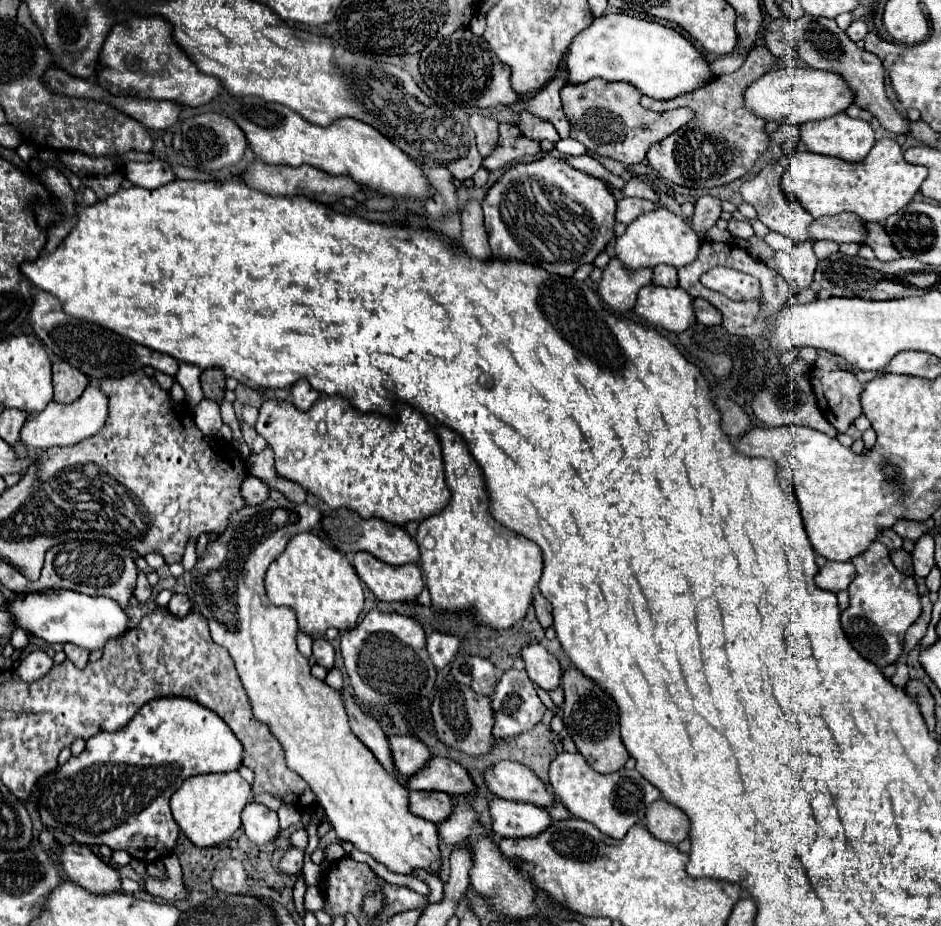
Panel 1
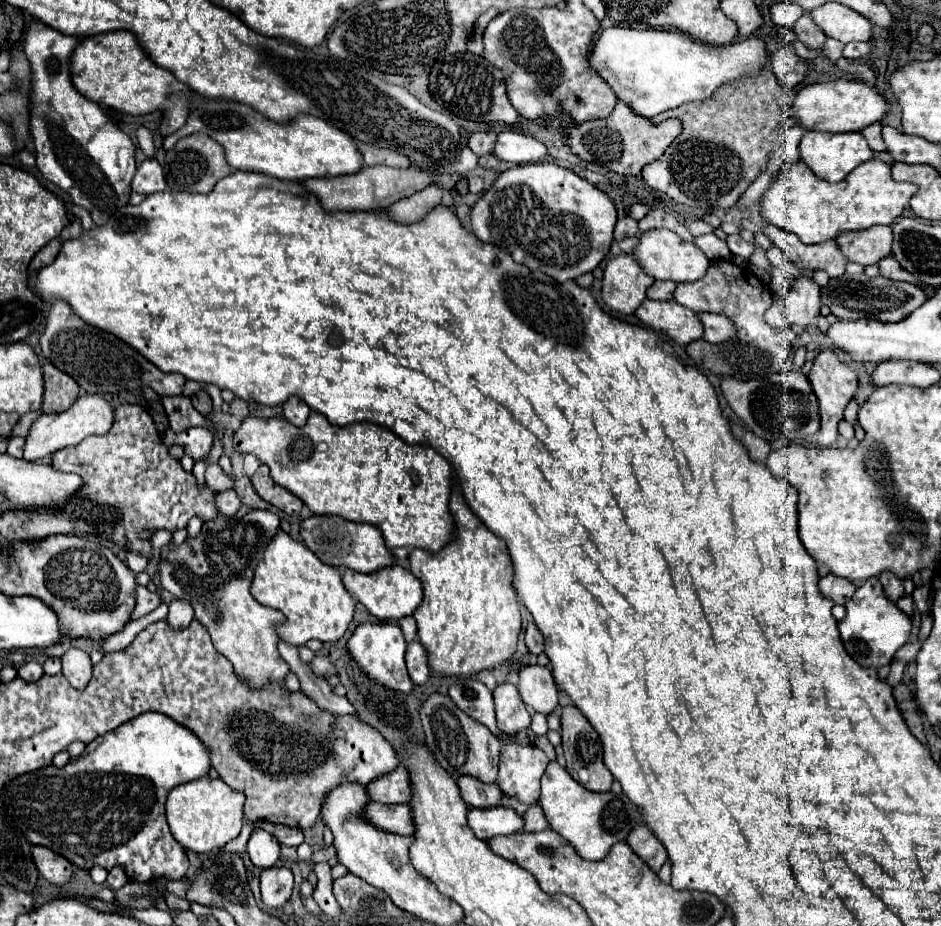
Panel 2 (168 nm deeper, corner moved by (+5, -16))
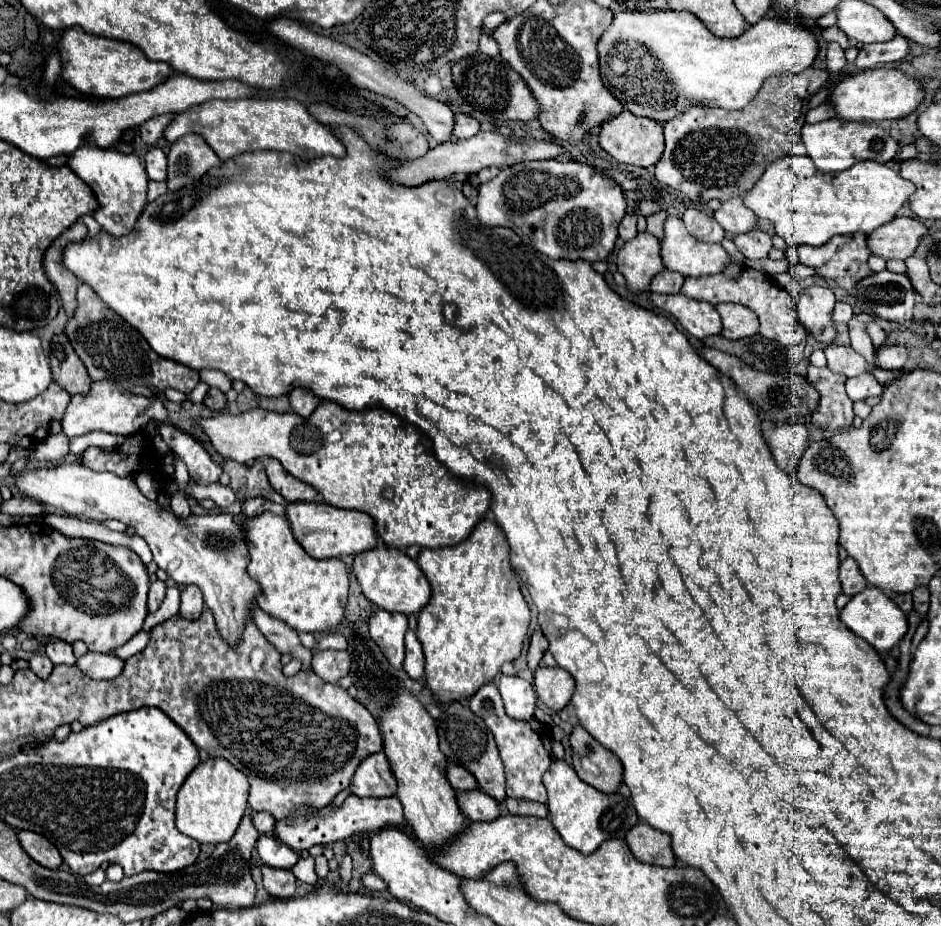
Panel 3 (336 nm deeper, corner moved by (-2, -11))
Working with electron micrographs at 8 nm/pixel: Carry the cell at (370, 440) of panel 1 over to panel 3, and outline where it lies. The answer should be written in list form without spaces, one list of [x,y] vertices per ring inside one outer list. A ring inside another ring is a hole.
[[[322,401],[316,411],[304,419],[296,413],[274,413],[264,409],[250,409],[240,415],[218,413],[212,417],[200,417],[196,421],[202,433],[206,433],[212,447],[226,459],[236,463],[248,463],[262,455],[278,459],[284,469],[304,483],[310,483],[320,491],[326,503],[340,509],[364,511],[374,519],[378,537],[390,547],[448,547],[462,543],[472,529],[480,523],[484,513],[490,509],[490,491],[480,485],[480,495],[466,495],[466,483],[456,481],[448,467],[440,463],[434,453],[422,445],[422,433],[410,423],[404,423],[398,415],[384,409],[348,411],[338,403]],[[384,485],[394,487],[394,501],[382,497]]]

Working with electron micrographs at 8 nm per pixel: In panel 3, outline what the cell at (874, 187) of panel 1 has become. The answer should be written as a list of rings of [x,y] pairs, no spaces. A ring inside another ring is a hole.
[[[786,155],[770,163],[748,195],[744,205],[760,219],[768,219],[776,235],[792,247],[820,247],[834,235],[874,231],[894,219],[896,211],[914,193],[914,183],[904,181],[892,167],[876,161],[860,161],[842,173],[822,173],[810,157]]]

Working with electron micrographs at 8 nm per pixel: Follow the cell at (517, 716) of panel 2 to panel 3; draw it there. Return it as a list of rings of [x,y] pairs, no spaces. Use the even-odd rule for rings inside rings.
[[[518,675],[512,677],[502,677],[498,683],[506,713],[512,719],[532,719],[534,707],[536,707],[536,693],[532,685]]]

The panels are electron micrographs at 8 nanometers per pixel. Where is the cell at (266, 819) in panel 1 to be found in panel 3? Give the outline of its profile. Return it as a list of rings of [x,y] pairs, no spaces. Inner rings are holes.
[[[262,835],[258,839],[256,849],[260,853],[260,859],[274,869],[292,869],[298,861],[298,853],[286,847],[284,843],[276,841],[276,837],[272,835]]]

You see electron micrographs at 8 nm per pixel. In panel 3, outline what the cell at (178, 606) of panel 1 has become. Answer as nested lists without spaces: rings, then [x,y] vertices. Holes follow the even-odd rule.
[[[188,585],[182,589],[182,603],[180,603],[180,617],[184,619],[198,619],[204,609],[202,591],[196,585]]]

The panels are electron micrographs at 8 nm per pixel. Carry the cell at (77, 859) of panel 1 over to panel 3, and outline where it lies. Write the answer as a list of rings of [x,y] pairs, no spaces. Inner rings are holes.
[[[18,831],[18,841],[20,841],[20,847],[42,867],[48,867],[48,869],[60,867],[60,863],[62,863],[60,853],[42,835],[36,835],[32,831]]]

